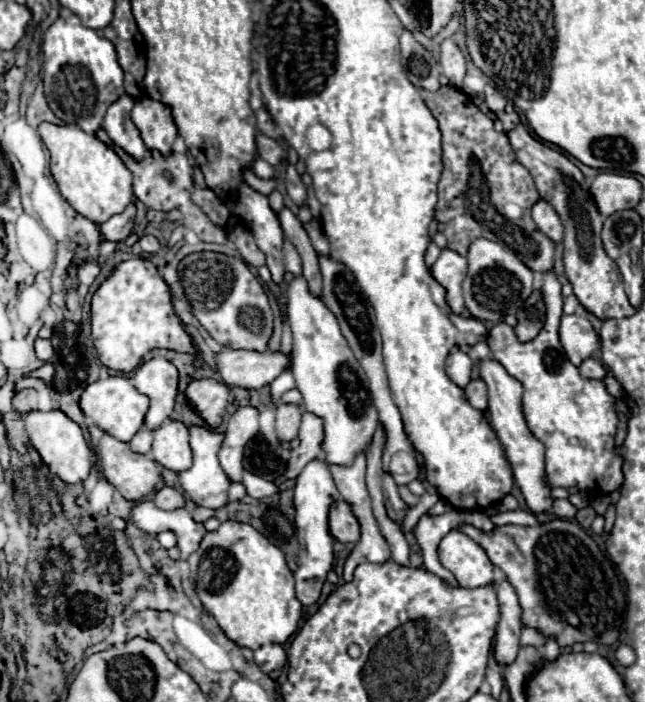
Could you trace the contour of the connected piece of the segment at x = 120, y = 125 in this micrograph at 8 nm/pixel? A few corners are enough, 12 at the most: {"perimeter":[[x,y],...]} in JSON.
{"perimeter":[[134,99],[114,101],[104,117],[112,143],[134,161],[146,157],[142,137],[130,123]]}

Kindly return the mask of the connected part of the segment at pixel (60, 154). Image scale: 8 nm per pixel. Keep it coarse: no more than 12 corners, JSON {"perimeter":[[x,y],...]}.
{"perimeter":[[42,123],[62,197],[102,225],[132,203],[120,157],[80,127]]}

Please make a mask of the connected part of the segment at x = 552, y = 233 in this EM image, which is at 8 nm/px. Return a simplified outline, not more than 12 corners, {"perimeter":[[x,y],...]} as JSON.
{"perimeter":[[538,199],[532,207],[536,227],[554,243],[562,241],[562,221],[554,207]]}

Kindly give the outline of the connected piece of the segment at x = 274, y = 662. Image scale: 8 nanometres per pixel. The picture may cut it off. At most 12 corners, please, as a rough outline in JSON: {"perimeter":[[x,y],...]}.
{"perimeter":[[278,643],[254,651],[254,661],[262,673],[282,669],[286,653]]}

